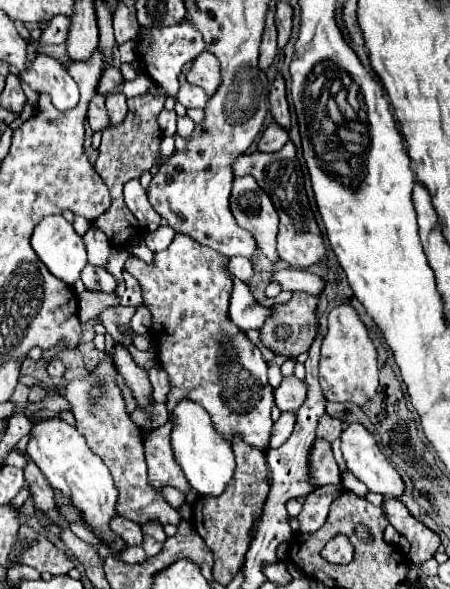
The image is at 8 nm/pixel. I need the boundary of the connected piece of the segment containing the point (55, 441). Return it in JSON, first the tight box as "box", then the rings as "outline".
{"box":[26,419,128,551],"outline":[[[46,419],[46,421],[36,421],[32,427],[32,439],[28,443],[26,455],[38,465],[38,469],[44,473],[48,479],[50,487],[58,493],[62,493],[70,505],[80,513],[78,523],[84,525],[96,539],[100,539],[104,545],[124,551],[128,545],[120,537],[116,537],[110,529],[110,521],[118,515],[116,513],[116,501],[118,493],[112,481],[112,475],[104,461],[90,451],[86,445],[84,437],[64,423],[62,419]]]}

